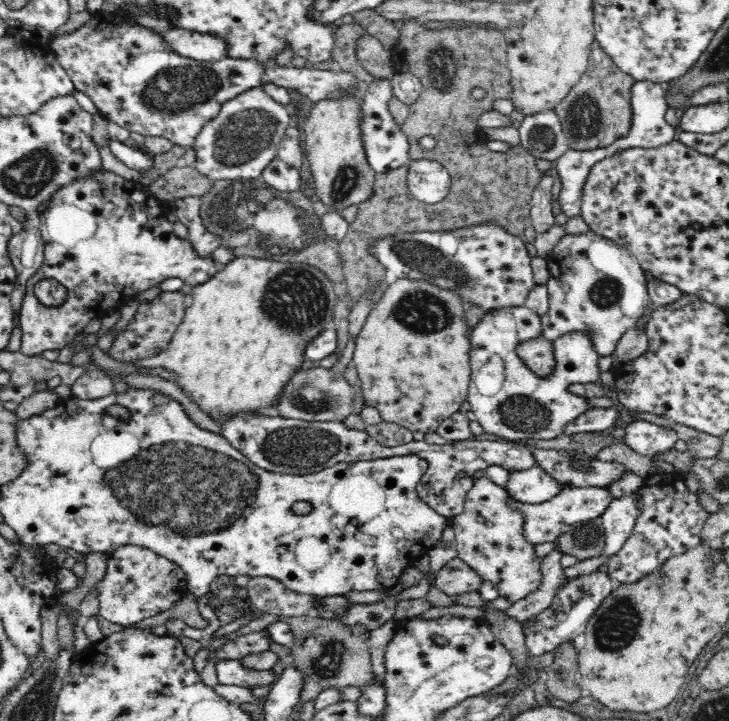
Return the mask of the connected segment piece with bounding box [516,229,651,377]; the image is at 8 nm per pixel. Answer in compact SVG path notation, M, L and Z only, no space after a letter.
M590 229L587 233L569 235L565 234L550 253L554 260L547 262L548 281L546 282L549 295L549 310L541 317L542 336L524 340L522 346L516 348L518 357L525 366L534 371L538 377L545 377L552 373L556 366L554 351L556 340L569 333L590 333L592 345L600 357L610 356L622 335L631 328L644 315L647 304L651 301L647 290L647 277L638 259L632 256L626 247L616 244L613 240L601 237Z

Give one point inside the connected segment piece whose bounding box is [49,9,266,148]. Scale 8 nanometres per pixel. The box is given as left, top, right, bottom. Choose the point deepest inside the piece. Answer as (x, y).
(134, 78)

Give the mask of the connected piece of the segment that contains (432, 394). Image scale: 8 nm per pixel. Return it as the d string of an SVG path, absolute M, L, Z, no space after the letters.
M411 278L391 279L380 300L373 305L362 331L355 338L353 361L363 394L363 404L376 408L382 421L396 423L410 432L436 433L438 426L467 400L472 381L471 330L465 318L467 306L460 295Z

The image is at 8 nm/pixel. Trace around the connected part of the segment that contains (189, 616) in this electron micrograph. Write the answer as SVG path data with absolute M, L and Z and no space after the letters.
M189 593L178 602L175 602L168 610L163 610L150 618L136 622L130 627L134 627L134 629L151 629L156 628L158 625L163 625L168 620L182 620L182 622L190 626L200 627L204 624L204 618L198 610L196 598L197 596L194 593Z

